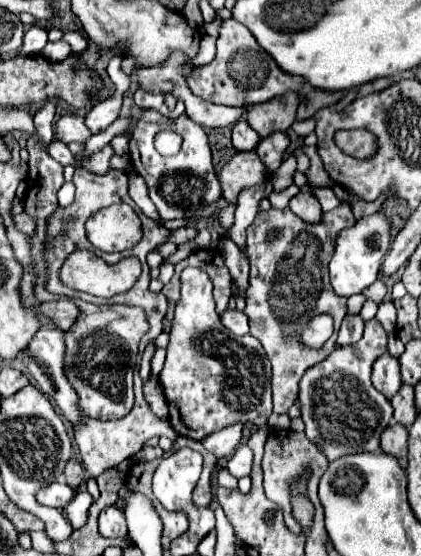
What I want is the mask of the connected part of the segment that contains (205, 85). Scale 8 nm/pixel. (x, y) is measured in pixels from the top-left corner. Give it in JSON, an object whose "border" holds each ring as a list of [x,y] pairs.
{"border":[[[225,19],[217,37],[215,59],[209,65],[191,71],[187,75],[187,85],[193,91],[193,95],[205,101],[217,105],[247,107],[247,105],[263,103],[287,91],[301,91],[305,79],[301,79],[301,75],[289,75],[281,71],[275,59],[257,43],[257,39],[253,37],[253,33],[247,31],[247,27],[243,27],[235,19]]]}

